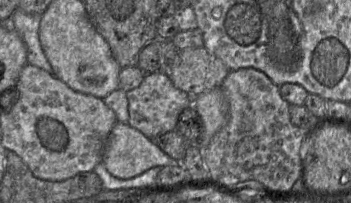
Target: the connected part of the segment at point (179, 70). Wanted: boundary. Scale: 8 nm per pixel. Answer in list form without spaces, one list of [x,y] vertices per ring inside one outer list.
[[[203,46],[180,50],[169,78],[177,88],[200,95],[221,87],[229,72],[224,62]]]

